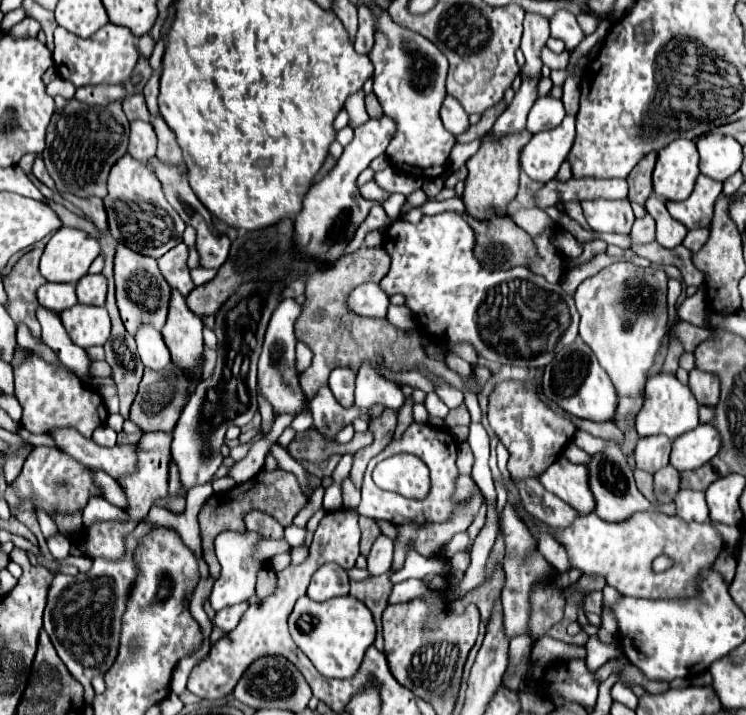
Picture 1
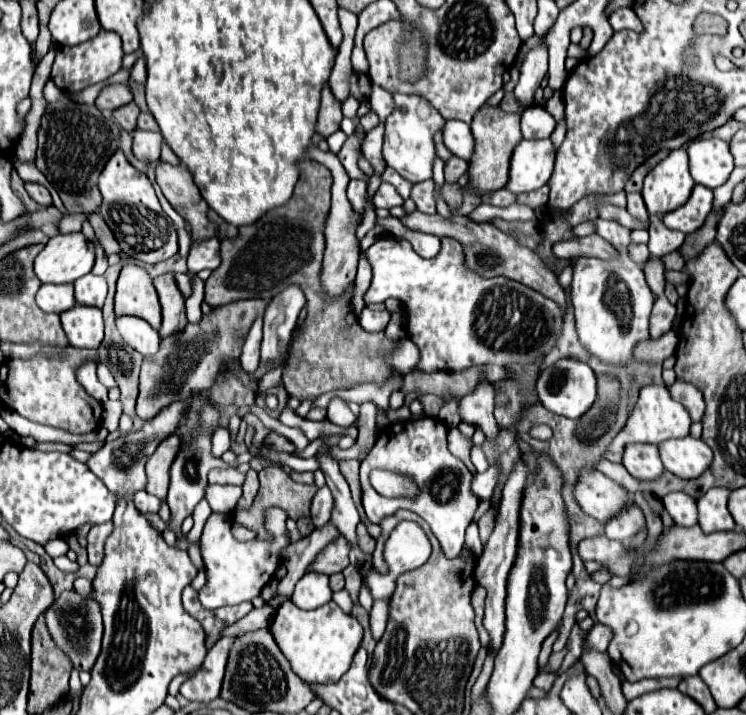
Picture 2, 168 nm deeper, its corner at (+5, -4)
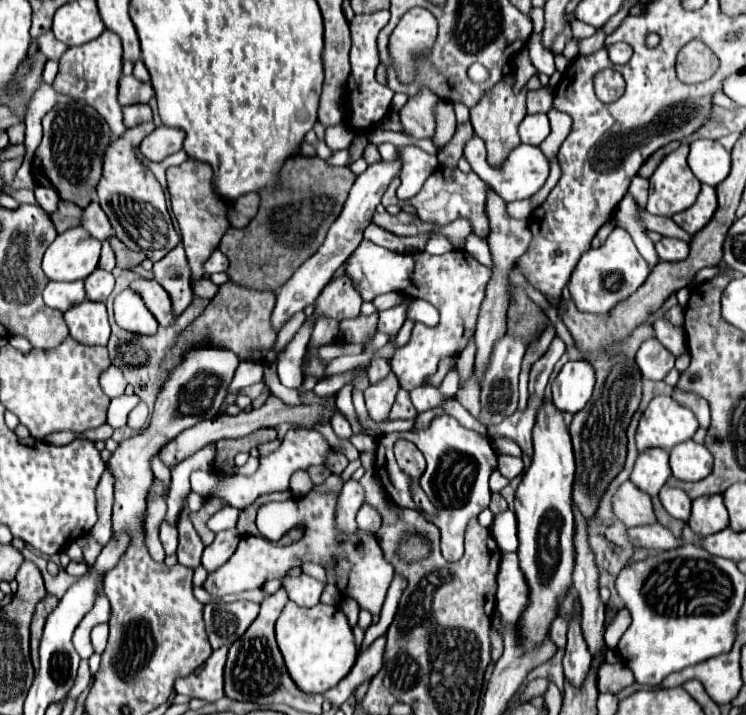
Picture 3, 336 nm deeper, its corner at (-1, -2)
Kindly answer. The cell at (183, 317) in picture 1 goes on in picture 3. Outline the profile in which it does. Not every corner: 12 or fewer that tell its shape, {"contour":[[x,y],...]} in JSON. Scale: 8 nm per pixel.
{"contour":[[182,243],[154,263],[174,315],[192,303],[190,267]]}

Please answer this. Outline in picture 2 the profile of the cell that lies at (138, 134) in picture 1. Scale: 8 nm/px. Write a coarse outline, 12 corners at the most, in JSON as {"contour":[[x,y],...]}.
{"contour":[[134,129],[132,151],[140,161],[160,159],[160,133]]}

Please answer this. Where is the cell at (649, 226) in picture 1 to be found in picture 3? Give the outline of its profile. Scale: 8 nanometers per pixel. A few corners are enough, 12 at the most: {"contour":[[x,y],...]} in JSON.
{"contour":[[636,175],[628,193],[634,195],[640,207],[646,207],[648,179]]}

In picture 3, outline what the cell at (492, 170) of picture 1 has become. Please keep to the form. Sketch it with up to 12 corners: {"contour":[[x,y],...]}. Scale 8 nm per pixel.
{"contour":[[504,75],[472,109],[474,133],[500,167],[520,145],[526,87]]}

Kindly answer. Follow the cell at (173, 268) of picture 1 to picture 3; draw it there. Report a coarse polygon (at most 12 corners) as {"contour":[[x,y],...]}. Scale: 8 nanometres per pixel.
{"contour":[[210,279],[194,283],[194,295],[212,299],[218,285]]}

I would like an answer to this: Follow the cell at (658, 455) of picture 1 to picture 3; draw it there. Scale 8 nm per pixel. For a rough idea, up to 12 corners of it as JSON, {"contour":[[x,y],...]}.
{"contour":[[668,451],[638,455],[630,481],[650,497],[668,481]]}

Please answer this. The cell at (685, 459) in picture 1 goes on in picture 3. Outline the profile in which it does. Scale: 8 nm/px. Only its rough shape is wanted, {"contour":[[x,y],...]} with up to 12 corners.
{"contour":[[686,441],[670,451],[672,477],[700,481],[712,471],[704,445]]}

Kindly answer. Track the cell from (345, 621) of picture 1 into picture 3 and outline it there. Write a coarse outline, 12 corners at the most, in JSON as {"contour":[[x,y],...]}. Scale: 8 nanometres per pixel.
{"contour":[[288,601],[276,621],[284,665],[304,693],[336,687],[356,661],[334,605]]}

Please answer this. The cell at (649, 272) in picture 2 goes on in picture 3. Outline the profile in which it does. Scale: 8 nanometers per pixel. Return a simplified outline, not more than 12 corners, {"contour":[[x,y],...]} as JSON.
{"contour":[[630,193],[616,207],[616,227],[632,235],[650,267],[658,263],[654,243],[638,219],[638,203]]}

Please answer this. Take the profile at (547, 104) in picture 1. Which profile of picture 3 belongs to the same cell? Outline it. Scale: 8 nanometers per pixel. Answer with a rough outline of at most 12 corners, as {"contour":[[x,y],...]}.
{"contour":[[526,115],[522,143],[540,145],[550,133],[546,115]]}

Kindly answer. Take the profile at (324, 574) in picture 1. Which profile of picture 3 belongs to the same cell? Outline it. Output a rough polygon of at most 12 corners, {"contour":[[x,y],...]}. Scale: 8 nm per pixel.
{"contour":[[310,575],[284,577],[282,587],[300,607],[318,605],[324,585]]}

